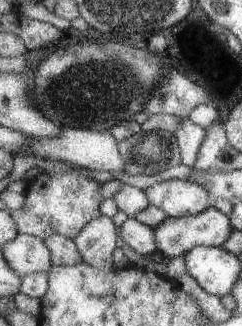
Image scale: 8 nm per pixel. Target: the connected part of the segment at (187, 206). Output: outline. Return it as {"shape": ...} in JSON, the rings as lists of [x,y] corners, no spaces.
{"shape":[[[169,179],[153,184],[144,191],[150,202],[166,212],[168,217],[187,217],[198,214],[208,208],[206,204],[207,192],[194,181]]]}

